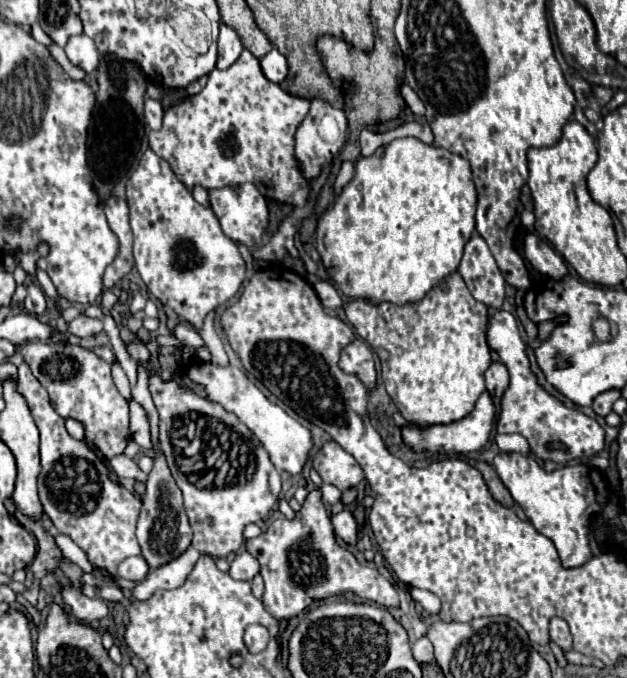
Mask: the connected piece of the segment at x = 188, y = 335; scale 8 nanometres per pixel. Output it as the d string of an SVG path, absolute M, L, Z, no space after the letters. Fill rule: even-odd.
M183 325L176 326L172 334L176 336L185 346L189 346L194 349L197 349L205 344L198 333Z

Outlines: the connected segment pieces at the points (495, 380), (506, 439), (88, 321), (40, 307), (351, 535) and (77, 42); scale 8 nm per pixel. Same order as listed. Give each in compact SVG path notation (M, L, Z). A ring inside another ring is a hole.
M492 362L492 366L486 370L486 392L494 398L494 396L502 396L504 390L508 388L508 370L504 364L500 362Z
M496 434L496 444L502 452L520 452L524 456L530 452L528 442L520 434Z
M80 314L76 320L70 322L70 334L84 338L84 336L96 336L98 332L102 332L102 320L96 318L88 318L84 314Z
M36 282L28 284L28 294L24 300L24 308L34 314L34 316L42 316L46 310L46 294L42 292L42 288Z
M342 510L340 514L332 516L332 526L334 526L334 532L338 538L342 538L348 546L354 546L358 542L356 538L356 522L352 518L352 514L348 510Z
M80 34L80 36L72 36L68 40L68 44L64 46L70 62L74 66L80 66L82 70L86 72L92 72L96 70L98 62L100 62L100 54L96 50L96 46L92 44L92 38L88 38L86 34Z

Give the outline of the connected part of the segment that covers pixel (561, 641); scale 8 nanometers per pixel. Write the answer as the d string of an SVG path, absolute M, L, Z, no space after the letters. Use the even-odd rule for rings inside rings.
M552 618L552 622L550 622L550 638L562 650L572 650L572 634L570 634L568 624L562 618Z

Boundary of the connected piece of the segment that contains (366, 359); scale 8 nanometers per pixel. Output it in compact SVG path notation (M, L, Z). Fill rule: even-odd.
M356 338L352 344L348 344L342 350L342 358L340 358L340 368L348 374L356 374L368 390L374 388L376 384L376 368L374 368L374 356L370 352L370 348L366 346L364 340Z

